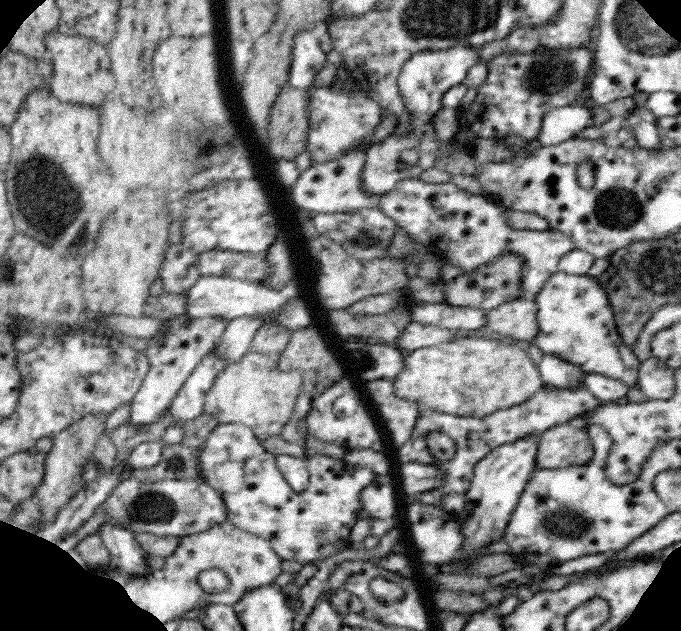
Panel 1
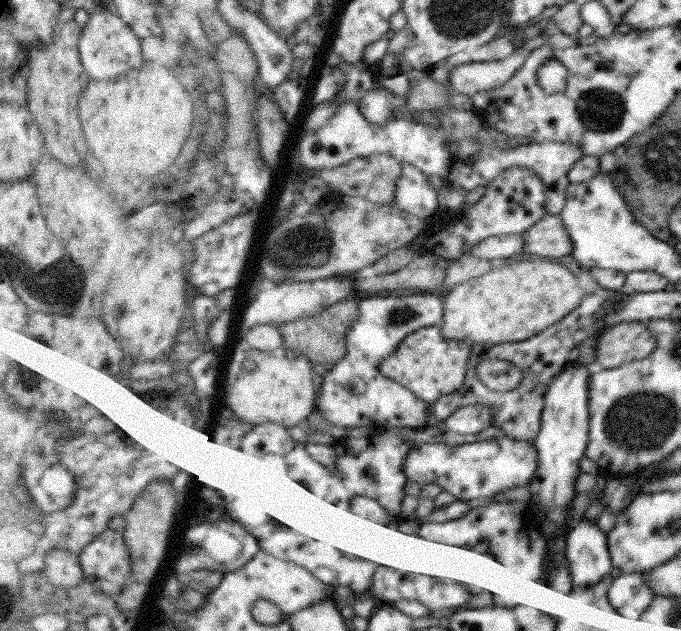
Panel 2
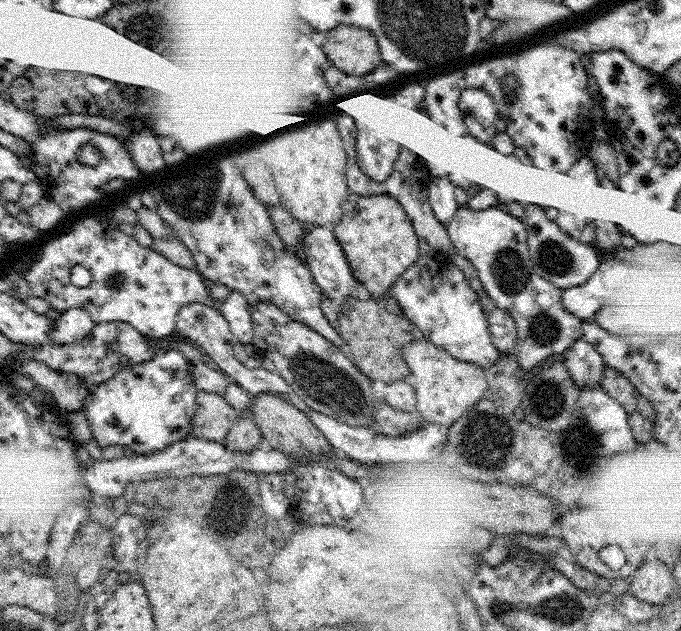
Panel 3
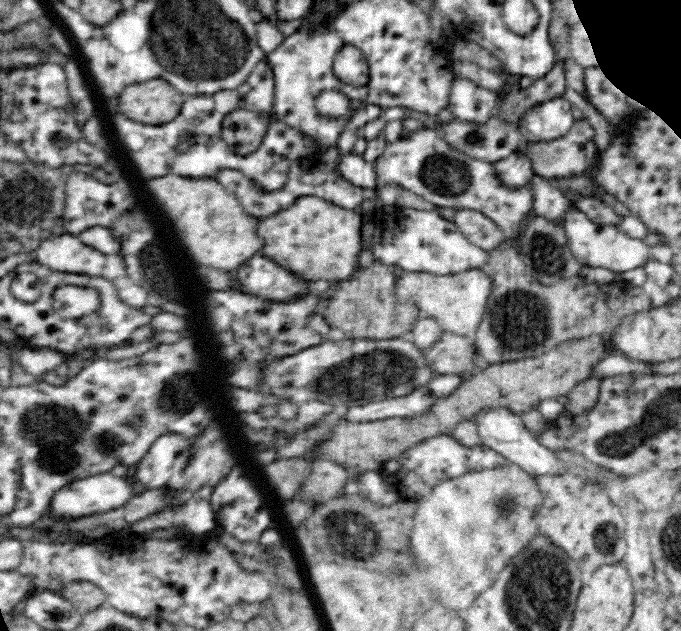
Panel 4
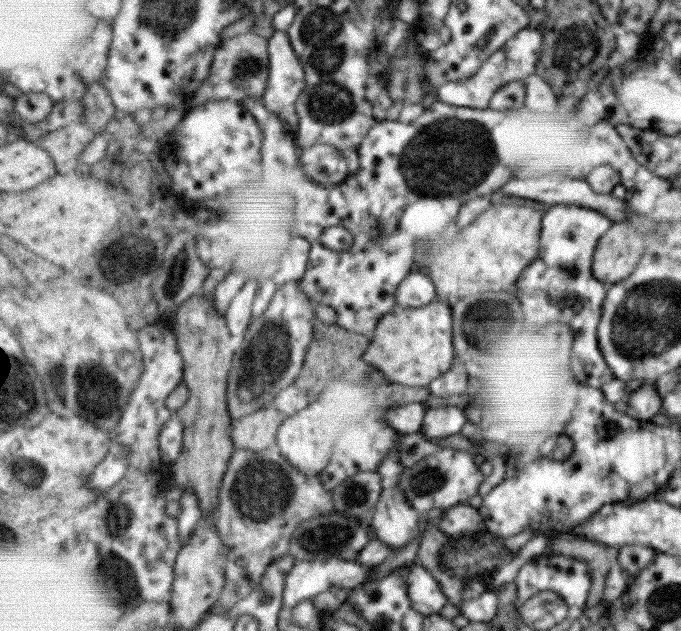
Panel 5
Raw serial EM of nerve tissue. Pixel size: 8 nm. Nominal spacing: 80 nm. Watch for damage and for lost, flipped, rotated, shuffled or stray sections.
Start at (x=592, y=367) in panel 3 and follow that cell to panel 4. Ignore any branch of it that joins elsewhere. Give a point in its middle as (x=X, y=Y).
(x=548, y=202)

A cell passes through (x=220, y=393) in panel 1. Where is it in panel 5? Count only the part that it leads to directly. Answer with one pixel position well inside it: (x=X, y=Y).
(x=309, y=440)

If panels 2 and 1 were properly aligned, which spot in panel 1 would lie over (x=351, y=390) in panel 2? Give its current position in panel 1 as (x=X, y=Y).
(x=336, y=408)

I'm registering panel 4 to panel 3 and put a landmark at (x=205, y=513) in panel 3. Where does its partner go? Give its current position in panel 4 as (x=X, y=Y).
(x=332, y=551)

